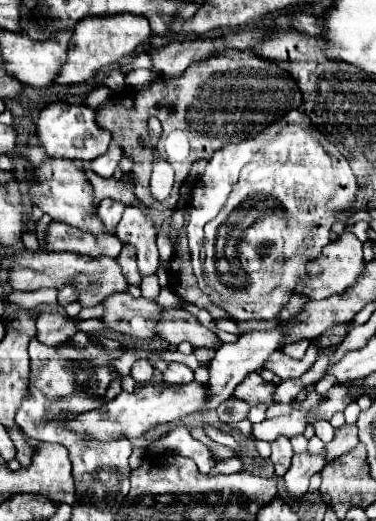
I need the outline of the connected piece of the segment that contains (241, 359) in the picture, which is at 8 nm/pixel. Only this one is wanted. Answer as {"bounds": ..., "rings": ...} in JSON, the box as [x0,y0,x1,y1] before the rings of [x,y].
{"bounds":[203,327,287,409],"rings":[[[281,327],[269,329],[269,331],[249,331],[239,335],[239,339],[235,343],[225,343],[217,349],[215,359],[209,365],[209,403],[203,409],[217,409],[221,401],[225,401],[227,397],[233,395],[233,389],[245,379],[247,373],[253,373],[257,369],[261,369],[265,365],[265,361],[281,349],[283,339],[287,337],[287,331],[283,331]]]}

